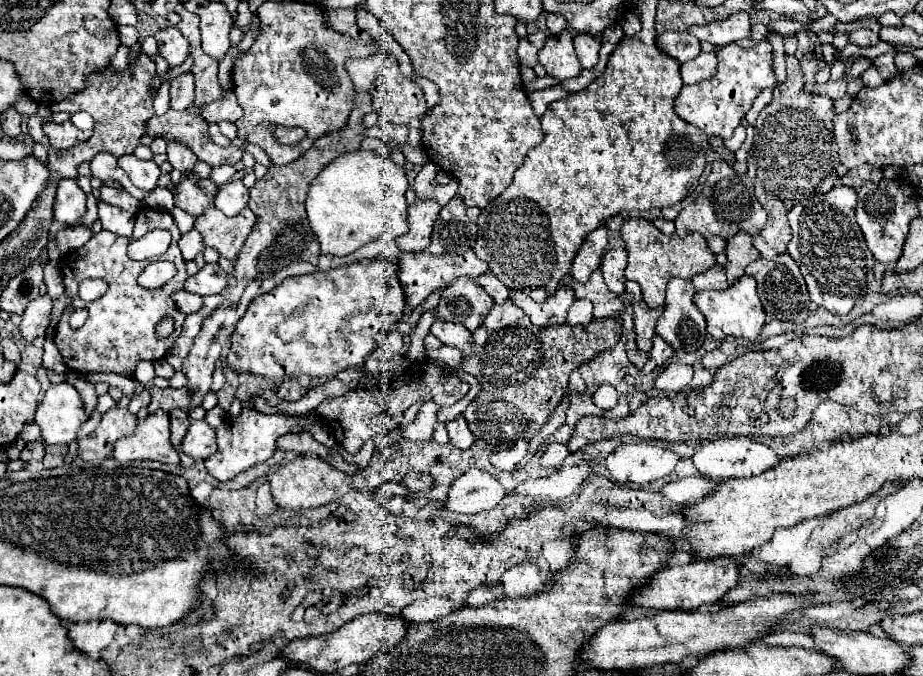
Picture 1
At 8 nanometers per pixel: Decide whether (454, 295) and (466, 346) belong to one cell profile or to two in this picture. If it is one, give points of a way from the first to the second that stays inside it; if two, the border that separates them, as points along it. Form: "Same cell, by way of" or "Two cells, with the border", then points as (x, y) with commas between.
Two cells, with the border (436, 317), (441, 317), (443, 320), (446, 320), (447, 322), (463, 324), (463, 326), (465, 326), (467, 330), (470, 330), (472, 332)

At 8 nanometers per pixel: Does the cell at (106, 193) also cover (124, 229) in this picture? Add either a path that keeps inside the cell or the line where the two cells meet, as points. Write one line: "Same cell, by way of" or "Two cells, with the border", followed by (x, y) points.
Two cells, with the border (99, 201), (103, 201), (111, 206), (118, 206), (135, 215)

